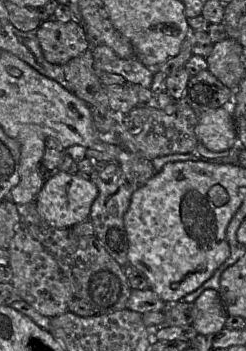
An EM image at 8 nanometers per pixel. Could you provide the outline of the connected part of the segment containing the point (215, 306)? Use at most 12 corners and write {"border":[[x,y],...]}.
{"border":[[205,290],[194,302],[191,324],[198,334],[225,328],[218,291]]}

